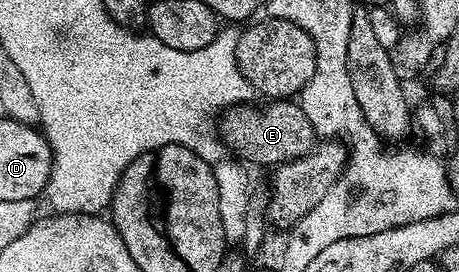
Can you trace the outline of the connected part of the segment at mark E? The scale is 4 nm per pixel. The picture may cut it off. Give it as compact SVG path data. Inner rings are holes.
M273 99L262 109L256 109L253 103L242 103L225 110L219 121L219 137L242 157L237 156L242 162L254 161L268 167L307 155L318 140L317 132L311 127L311 119L307 119L300 104L293 99Z

